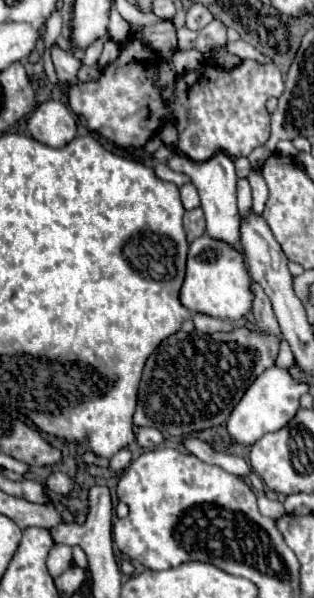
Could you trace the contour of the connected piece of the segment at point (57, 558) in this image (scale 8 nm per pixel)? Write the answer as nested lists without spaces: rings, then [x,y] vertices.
[[[66,545],[52,547],[50,553],[48,553],[48,559],[46,559],[48,573],[56,579],[68,569],[68,565],[72,565],[72,549],[66,547]]]

